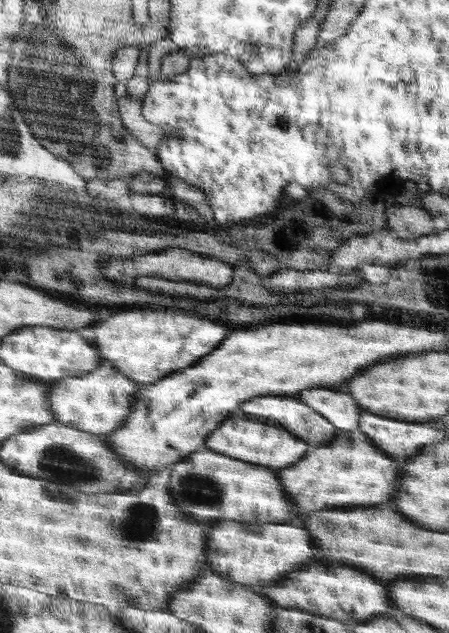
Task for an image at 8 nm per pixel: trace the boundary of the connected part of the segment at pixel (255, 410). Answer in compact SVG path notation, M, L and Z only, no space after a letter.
M259 396L239 405L239 413L275 419L284 430L316 448L332 443L339 431L321 413L292 396Z

